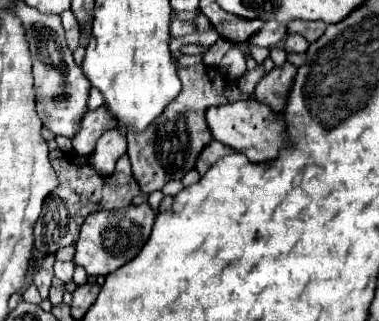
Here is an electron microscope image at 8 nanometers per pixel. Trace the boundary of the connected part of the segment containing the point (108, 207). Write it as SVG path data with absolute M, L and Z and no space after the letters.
M60 149L50 151L50 161L52 161L54 171L58 173L60 189L56 189L46 199L46 203L42 207L42 215L40 215L38 223L34 225L34 245L36 245L36 251L40 251L42 255L50 255L50 253L56 253L56 249L60 249L60 247L72 245L74 239L78 239L78 227L82 227L86 215L90 215L94 211L114 211L114 209L128 207L132 203L132 199L136 195L140 195L140 187L138 187L136 179L132 177L128 155L124 155L118 161L112 179L102 179L88 163L76 167L72 163L70 155L64 157L64 153Z

